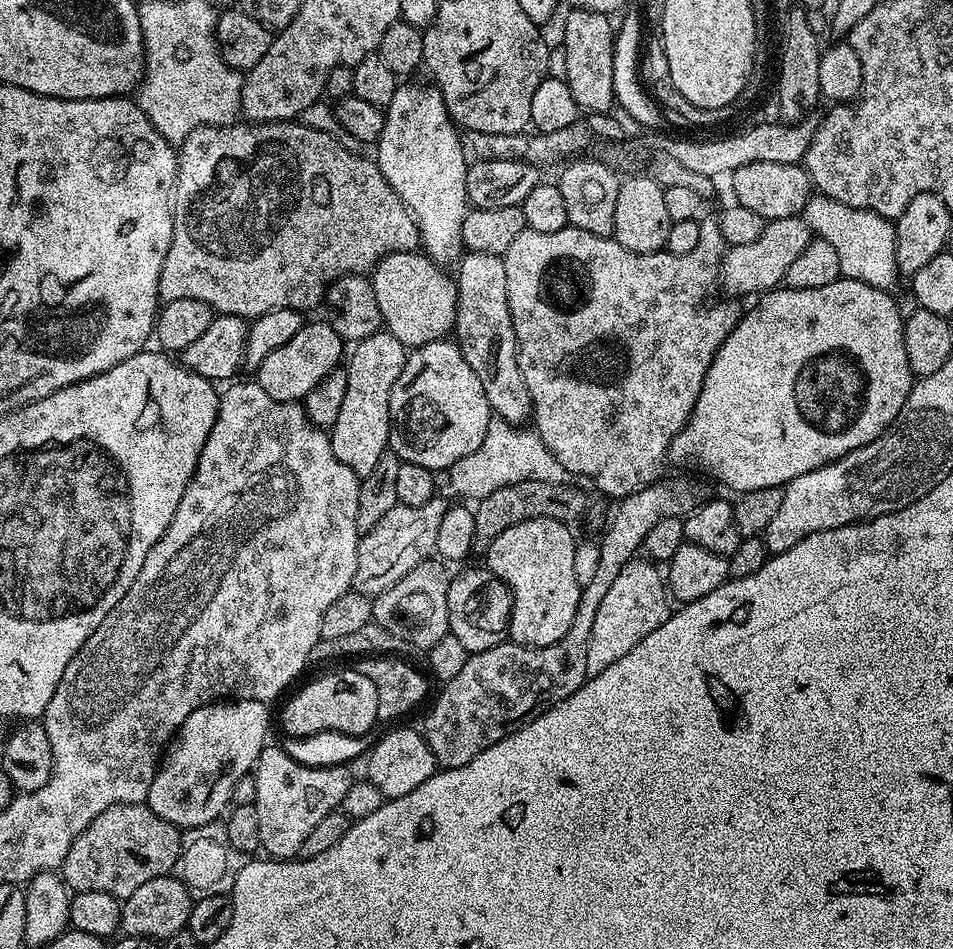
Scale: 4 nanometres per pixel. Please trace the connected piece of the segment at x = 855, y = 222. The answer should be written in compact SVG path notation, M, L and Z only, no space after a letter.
M813 194L808 199L808 205L804 207L802 218L819 239L830 242L830 246L834 246L834 251L838 253L838 266L843 279L866 282L875 288L892 290L896 280L898 281L896 230L893 221L887 220L885 216L880 216L876 212L868 212L865 208L851 208L842 202L831 200L826 194Z

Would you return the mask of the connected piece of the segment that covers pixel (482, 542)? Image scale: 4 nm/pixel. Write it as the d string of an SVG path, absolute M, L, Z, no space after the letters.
M523 480L510 486L502 486L502 490L494 490L494 494L486 494L486 498L475 505L476 535L475 547L487 549L502 530L514 526L518 522L546 518L547 520L562 520L573 522L588 508L589 493L583 492L575 482L559 484L558 482L538 482L537 480Z

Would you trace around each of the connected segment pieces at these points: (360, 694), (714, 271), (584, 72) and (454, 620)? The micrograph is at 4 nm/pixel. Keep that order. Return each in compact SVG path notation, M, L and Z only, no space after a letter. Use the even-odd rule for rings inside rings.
M348 666L345 672L328 672L317 680L312 680L301 692L296 692L288 700L280 724L289 737L308 736L320 731L338 731L344 735L366 736L377 727L378 690L366 674Z
M705 219L700 225L702 230L702 238L698 238L698 246L694 246L694 250L690 250L690 254L670 254L667 250L663 252L655 252L654 254L638 254L637 252L631 252L621 246L614 238L606 236L599 236L598 234L592 234L581 228L567 227L562 230L554 230L553 232L543 232L542 230L534 230L525 226L522 230L522 234L518 234L518 238L514 238L514 242L510 242L510 246L504 251L504 265L506 266L506 294L508 295L508 305L510 306L510 314L512 315L512 321L514 322L514 334L516 335L516 346L520 354L520 369L522 370L522 378L526 382L526 386L530 390L530 398L532 399L532 416L536 424L534 423L534 431L542 438L544 445L549 448L554 454L554 458L558 458L558 462L562 462L562 466L573 477L588 476L592 480L593 485L597 489L601 488L608 496L616 496L615 498L623 498L629 496L630 493L636 492L639 488L644 488L648 484L654 484L657 480L661 479L662 473L660 472L664 468L664 460L666 464L666 457L669 455L672 447L672 439L678 435L681 428L688 423L692 418L692 411L696 405L696 399L698 394L702 390L702 382L706 378L708 373L708 367L710 362L715 358L716 351L722 346L722 342L731 332L734 330L734 326L740 320L742 315L742 308L739 308L737 301L732 298L724 298L728 300L720 300L717 304L704 304L708 300L708 295L712 292L712 287L717 287L720 278L720 261L724 259L724 253L726 251L726 241L724 235L720 233L720 225L715 219ZM604 308L636 308L636 324L612 324L612 326L604 326Z
M574 8L567 14L562 45L566 48L566 81L570 94L583 113L611 113L616 104L612 57L614 24L608 21L611 19L606 12L586 12L582 8Z
M487 566L468 568L448 581L448 631L469 654L505 643L512 622L512 591Z

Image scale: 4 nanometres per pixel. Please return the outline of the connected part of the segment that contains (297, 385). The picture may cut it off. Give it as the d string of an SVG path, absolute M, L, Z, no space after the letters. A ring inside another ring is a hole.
M323 319L320 320L314 321L313 324L312 321L304 323L302 330L298 330L294 338L270 350L270 354L262 358L259 368L255 369L254 380L262 386L262 390L266 390L266 394L270 394L270 398L282 401L303 401L304 396L310 394L310 390L314 390L318 382L322 382L322 378L329 376L341 363L346 352L345 341L340 339L331 324Z

